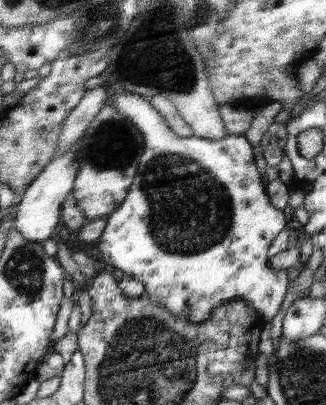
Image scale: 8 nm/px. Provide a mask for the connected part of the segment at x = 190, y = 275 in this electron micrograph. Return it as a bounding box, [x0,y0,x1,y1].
[97,93,290,322]

